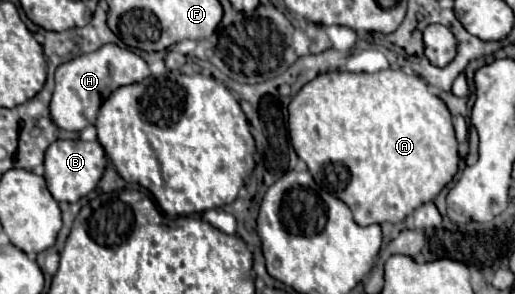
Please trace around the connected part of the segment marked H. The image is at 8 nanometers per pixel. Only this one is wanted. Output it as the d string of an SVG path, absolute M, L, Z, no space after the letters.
M113 43L101 45L97 51L79 55L55 69L55 89L49 101L49 115L53 117L57 127L67 131L81 131L89 125L95 125L99 103L107 99L111 91L121 85L143 81L149 75L149 65L137 53Z

